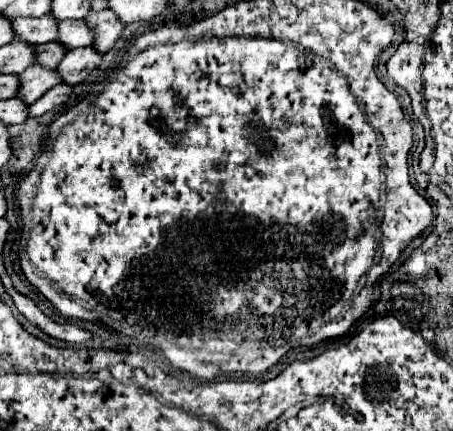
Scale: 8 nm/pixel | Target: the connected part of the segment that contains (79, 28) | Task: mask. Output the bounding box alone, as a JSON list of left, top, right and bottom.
[57,19,95,49]

